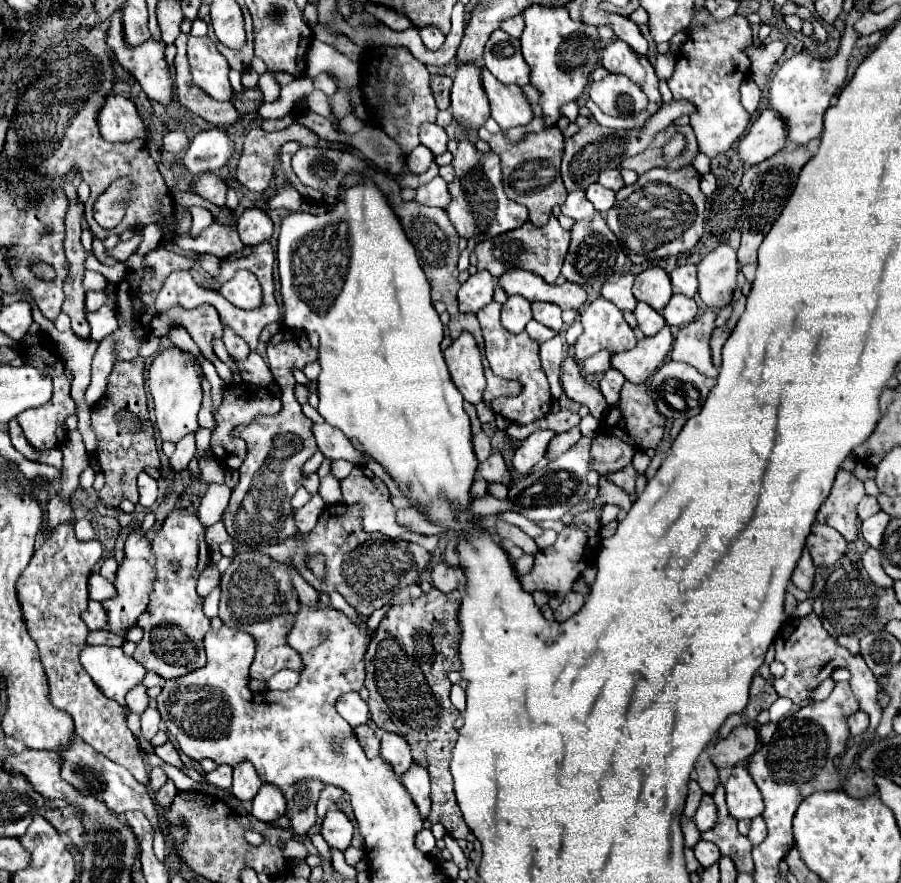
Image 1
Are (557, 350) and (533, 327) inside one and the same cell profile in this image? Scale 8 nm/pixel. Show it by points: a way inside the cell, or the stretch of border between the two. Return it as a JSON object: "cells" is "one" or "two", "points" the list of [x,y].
{"cells":"two","points":[[540,345],[543,342],[546,342],[547,340],[554,338],[555,336],[557,336],[558,333]]}

